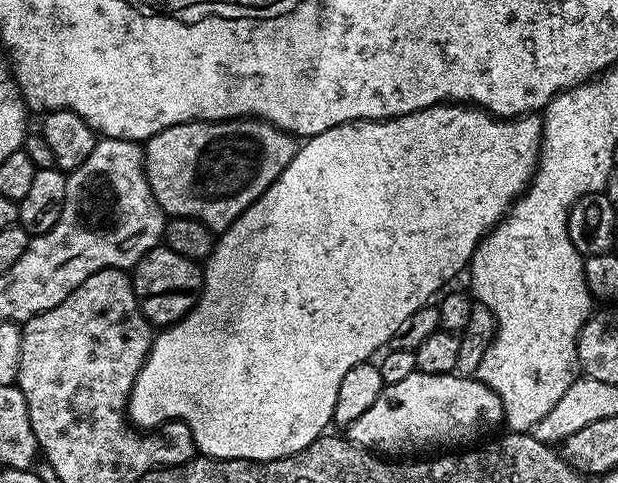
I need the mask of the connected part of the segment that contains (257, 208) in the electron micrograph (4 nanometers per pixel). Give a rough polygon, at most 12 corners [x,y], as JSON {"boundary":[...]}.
{"boundary":[[536,113],[305,138],[126,411],[211,459],[329,430],[471,264]]}

